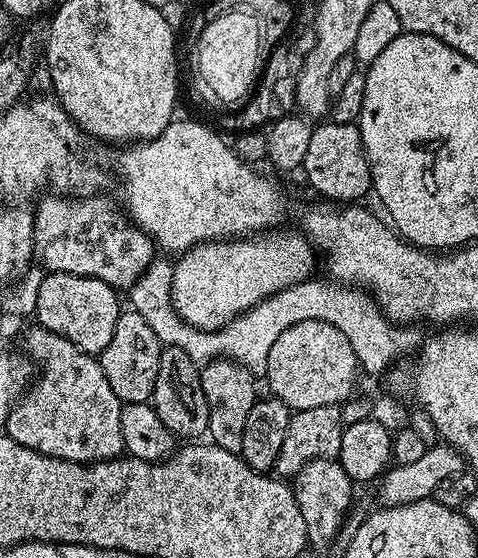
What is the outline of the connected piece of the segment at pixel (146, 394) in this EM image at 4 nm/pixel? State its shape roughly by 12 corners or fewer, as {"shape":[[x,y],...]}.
{"shape":[[122,309],[99,356],[124,404],[149,402],[162,352],[159,336]]}

